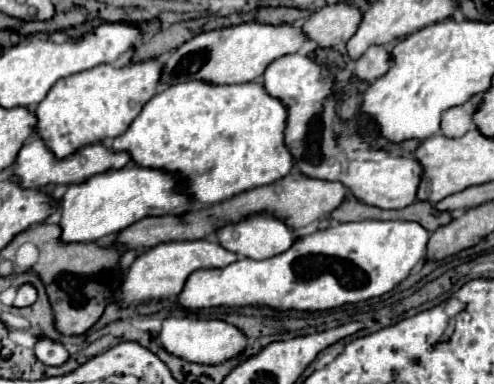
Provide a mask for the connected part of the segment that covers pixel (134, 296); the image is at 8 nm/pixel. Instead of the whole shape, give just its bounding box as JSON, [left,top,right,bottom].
[118,240,238,308]

